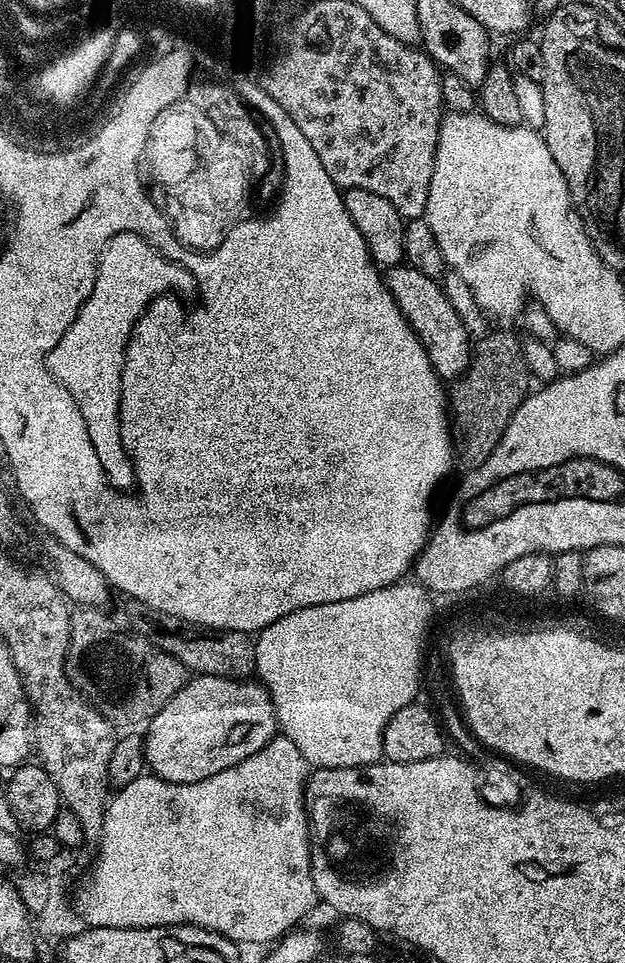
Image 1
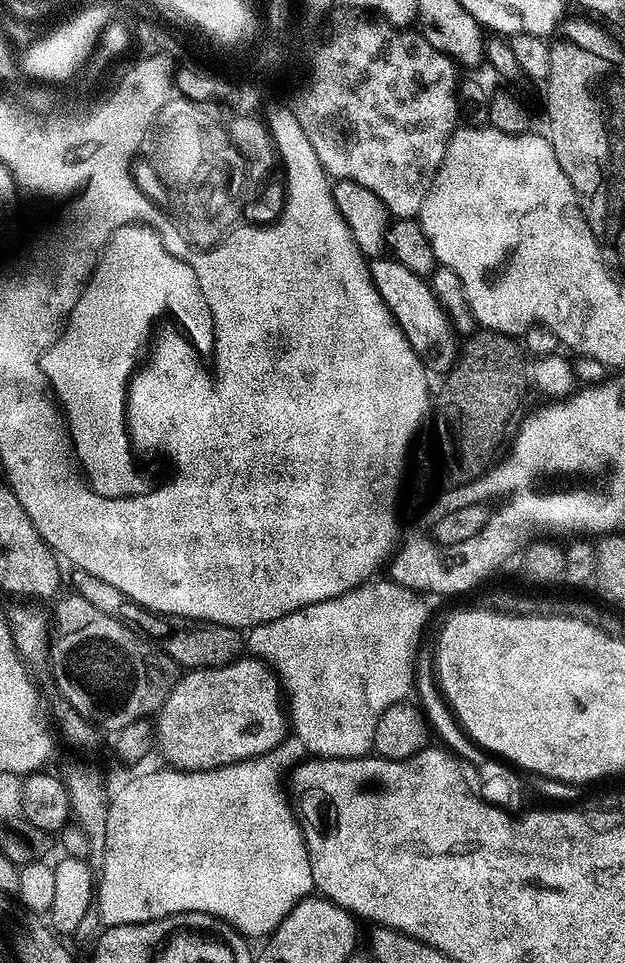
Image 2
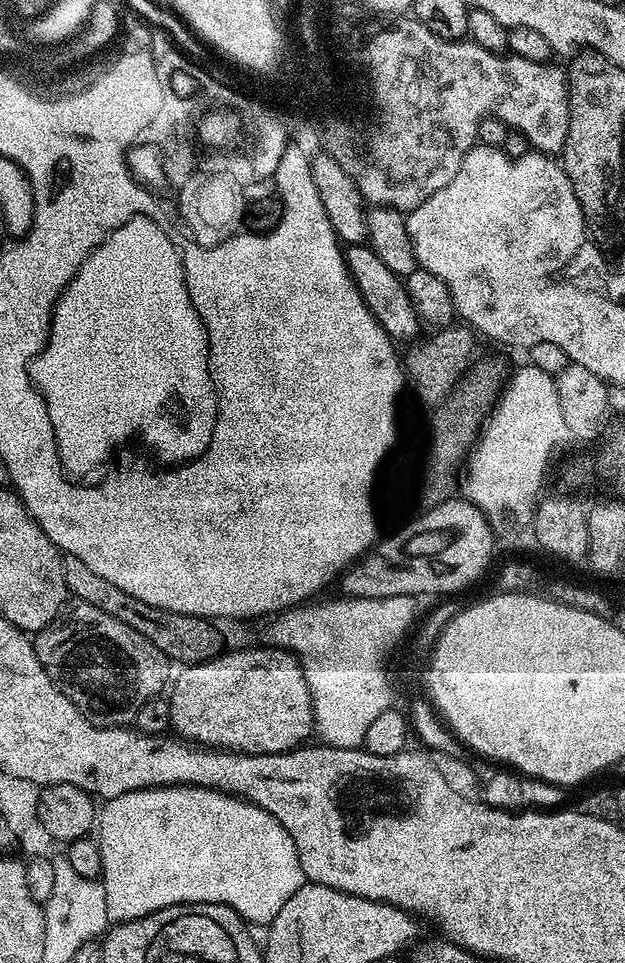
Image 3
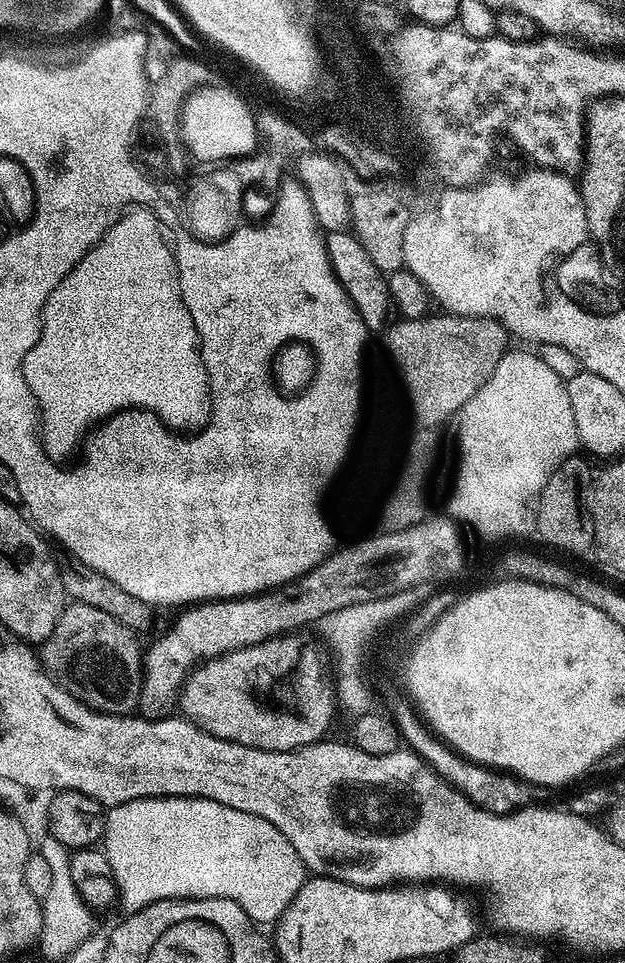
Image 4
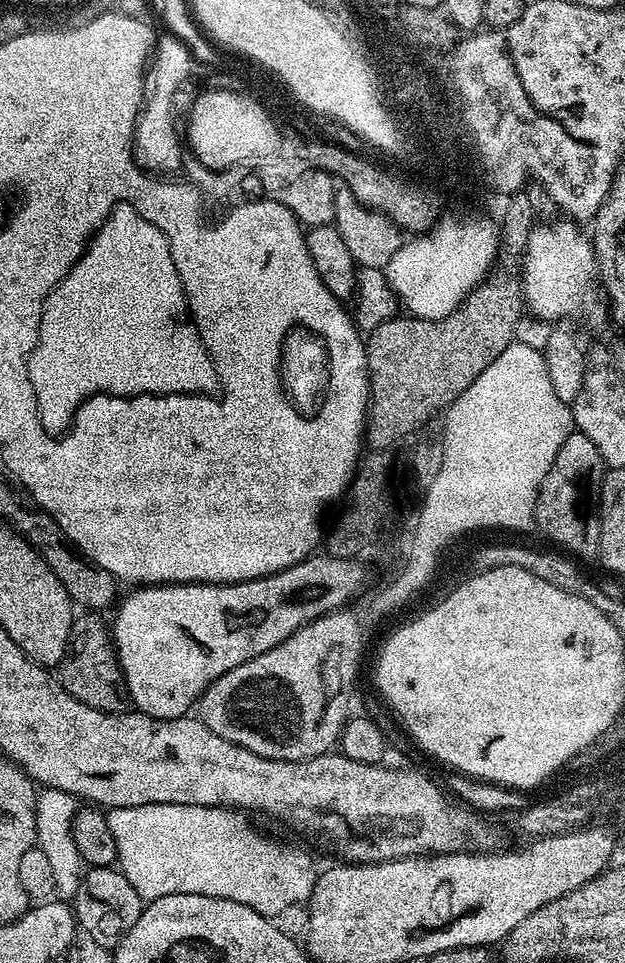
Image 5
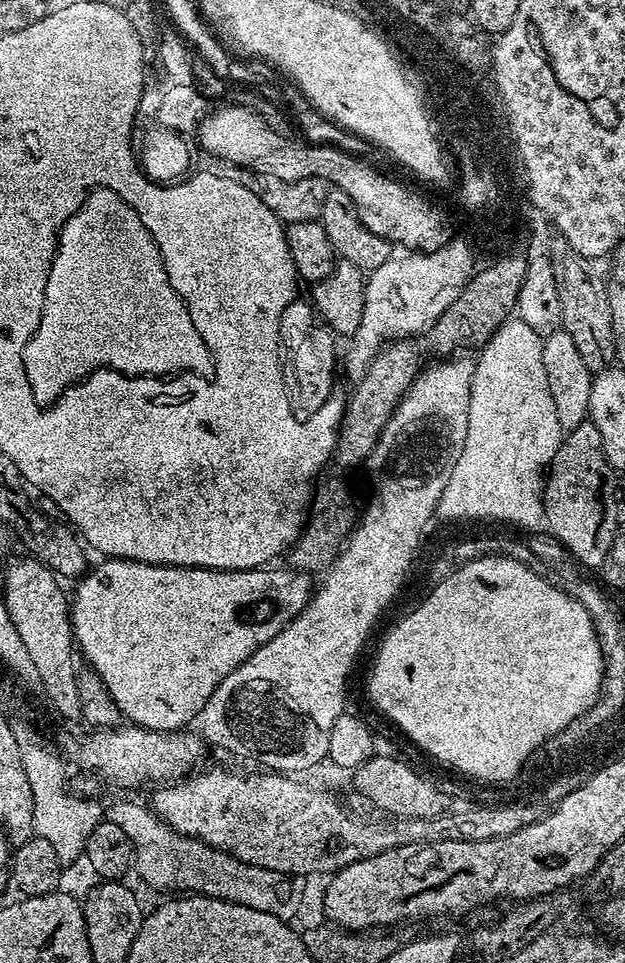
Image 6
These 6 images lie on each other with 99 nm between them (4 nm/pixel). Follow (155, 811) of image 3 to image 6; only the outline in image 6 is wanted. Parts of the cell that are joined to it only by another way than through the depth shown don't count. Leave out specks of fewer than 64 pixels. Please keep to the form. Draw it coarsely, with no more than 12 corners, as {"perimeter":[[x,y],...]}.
{"perimeter":[[151,809],[106,812],[152,888],[203,891],[291,921],[287,875],[178,833]]}

